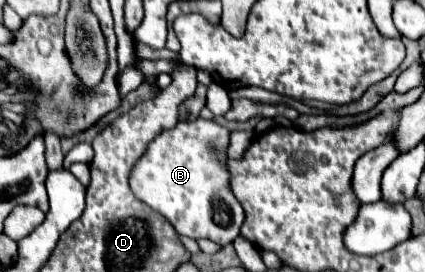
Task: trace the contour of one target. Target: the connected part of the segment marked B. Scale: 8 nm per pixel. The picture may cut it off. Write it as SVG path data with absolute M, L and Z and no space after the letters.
M197 119L177 123L149 143L145 155L131 171L131 191L157 213L163 213L179 235L191 239L211 239L219 245L239 237L245 213L233 193L229 193L229 175L225 173L229 129L215 121Z

